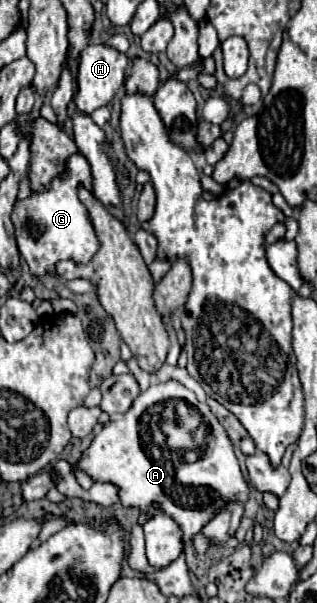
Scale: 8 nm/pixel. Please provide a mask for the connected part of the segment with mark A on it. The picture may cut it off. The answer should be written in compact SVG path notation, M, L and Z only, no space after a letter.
M177 381L151 385L133 401L127 413L113 419L101 429L101 433L97 433L97 437L93 439L91 447L83 453L77 467L85 471L89 477L93 477L95 481L115 483L119 487L121 503L127 507L149 509L151 503L159 503L161 511L179 523L183 531L183 539L187 541L201 531L201 527L215 515L219 507L223 507L233 499L247 501L247 483L241 475L231 439L227 437L225 429L209 429L207 433L209 449L203 447L201 461L193 461L193 463L185 461L183 457L185 453L177 455L177 451L171 451L165 445L157 445L153 441L149 429L151 409L155 407L157 401L167 401L167 399L193 399L193 391L179 385Z

